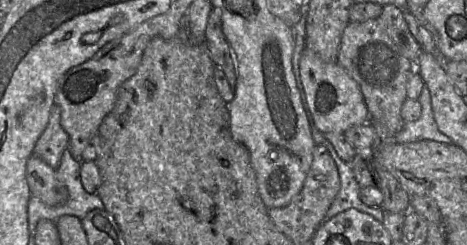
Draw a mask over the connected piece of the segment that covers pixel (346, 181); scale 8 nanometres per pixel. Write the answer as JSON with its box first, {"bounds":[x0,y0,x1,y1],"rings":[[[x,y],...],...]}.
{"bounds":[311,127,384,223],"rings":[[[311,127],[312,137],[316,145],[323,145],[330,153],[335,161],[339,176],[340,176],[340,190],[333,200],[331,207],[326,213],[325,219],[329,220],[335,215],[346,211],[348,209],[357,209],[361,212],[367,213],[383,223],[384,211],[381,207],[370,207],[364,204],[360,199],[361,186],[358,184],[352,169],[352,165],[340,159],[334,147],[325,138],[324,134],[315,127]]]}

